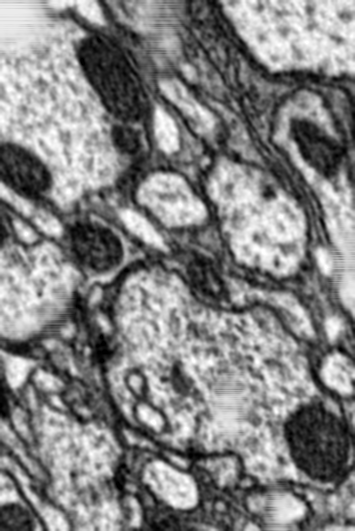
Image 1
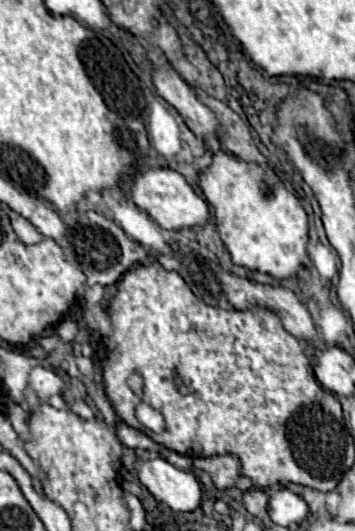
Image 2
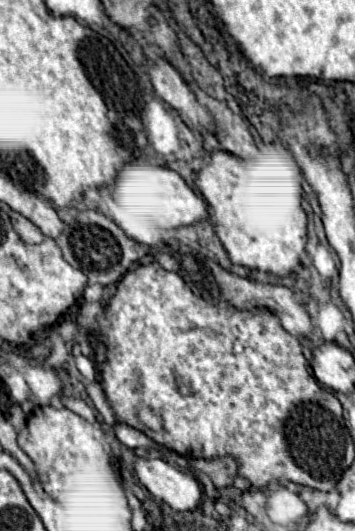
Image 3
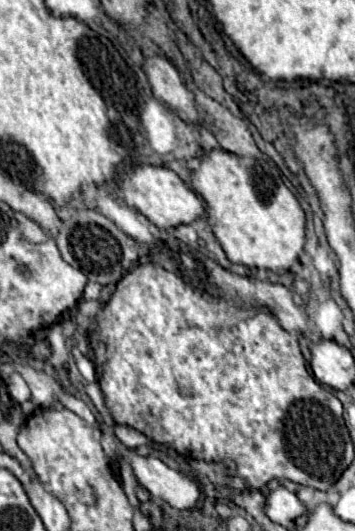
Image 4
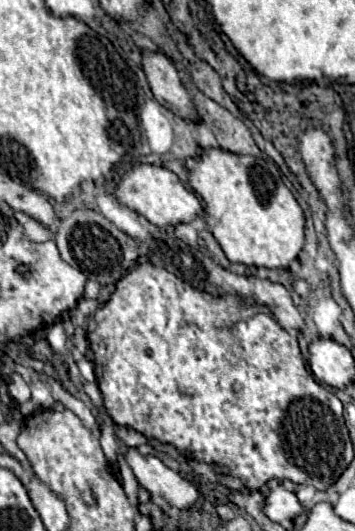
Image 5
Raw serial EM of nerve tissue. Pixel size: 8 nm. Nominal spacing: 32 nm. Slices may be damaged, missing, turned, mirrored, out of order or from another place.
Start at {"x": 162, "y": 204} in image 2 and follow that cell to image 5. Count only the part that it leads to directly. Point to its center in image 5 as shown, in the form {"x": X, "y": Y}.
{"x": 151, "y": 191}

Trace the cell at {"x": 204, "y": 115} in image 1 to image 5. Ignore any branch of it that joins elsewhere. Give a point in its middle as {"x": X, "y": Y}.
{"x": 159, "y": 70}

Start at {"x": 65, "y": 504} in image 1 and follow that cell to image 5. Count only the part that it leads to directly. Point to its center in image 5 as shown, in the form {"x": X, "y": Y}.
{"x": 60, "y": 451}

